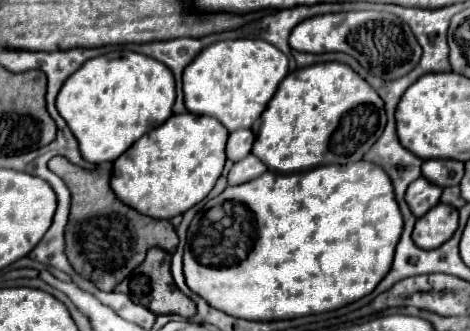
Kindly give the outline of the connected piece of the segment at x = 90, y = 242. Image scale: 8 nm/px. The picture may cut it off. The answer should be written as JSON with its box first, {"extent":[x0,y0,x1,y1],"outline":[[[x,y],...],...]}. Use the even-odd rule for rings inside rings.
{"extent":[49,157,177,291],"outline":[[[53,157],[49,169],[59,175],[71,191],[71,215],[65,229],[65,253],[77,273],[91,279],[101,291],[113,291],[137,265],[143,263],[147,249],[161,247],[169,253],[177,247],[177,233],[169,221],[145,217],[133,207],[121,203],[109,187],[111,163],[95,169],[83,169],[63,157]],[[87,179],[95,179],[87,187]]]}

